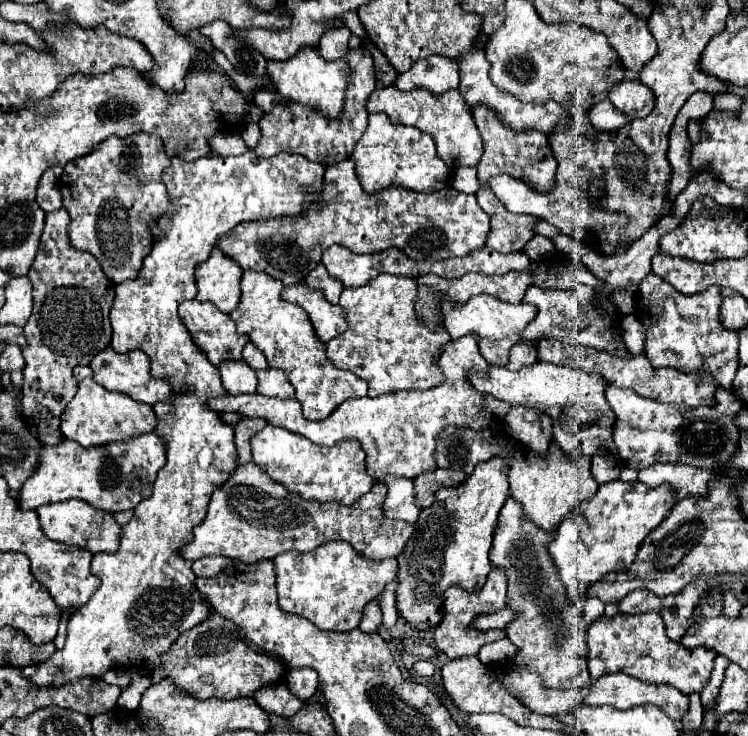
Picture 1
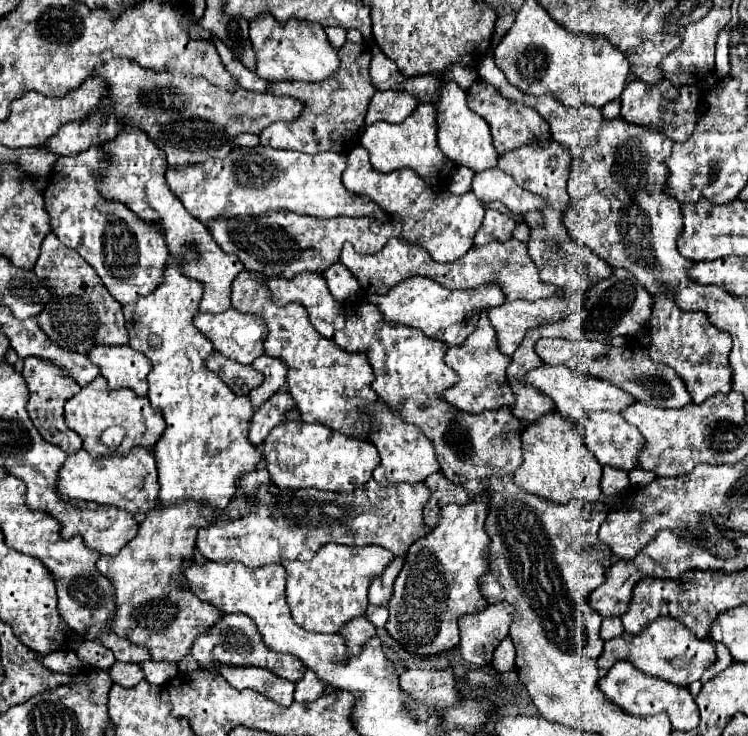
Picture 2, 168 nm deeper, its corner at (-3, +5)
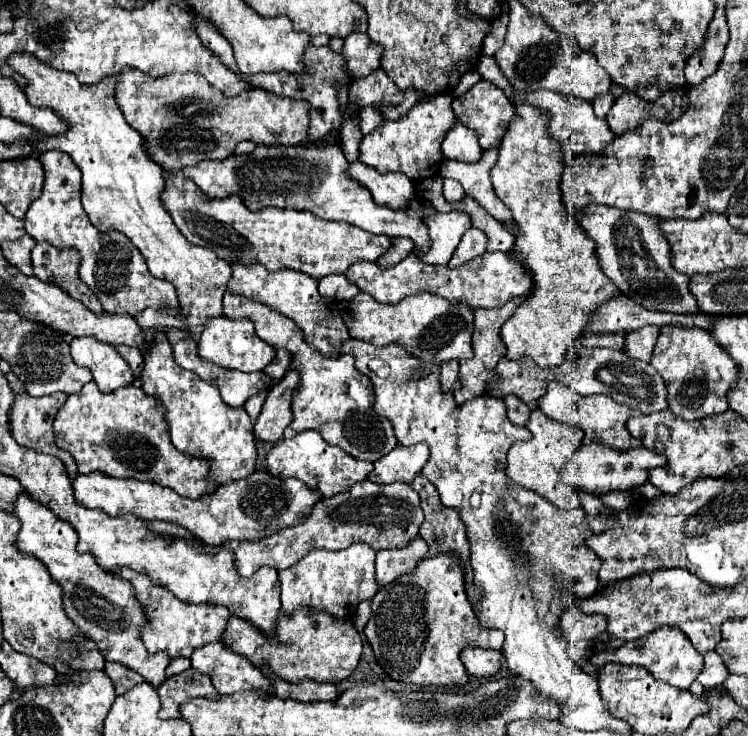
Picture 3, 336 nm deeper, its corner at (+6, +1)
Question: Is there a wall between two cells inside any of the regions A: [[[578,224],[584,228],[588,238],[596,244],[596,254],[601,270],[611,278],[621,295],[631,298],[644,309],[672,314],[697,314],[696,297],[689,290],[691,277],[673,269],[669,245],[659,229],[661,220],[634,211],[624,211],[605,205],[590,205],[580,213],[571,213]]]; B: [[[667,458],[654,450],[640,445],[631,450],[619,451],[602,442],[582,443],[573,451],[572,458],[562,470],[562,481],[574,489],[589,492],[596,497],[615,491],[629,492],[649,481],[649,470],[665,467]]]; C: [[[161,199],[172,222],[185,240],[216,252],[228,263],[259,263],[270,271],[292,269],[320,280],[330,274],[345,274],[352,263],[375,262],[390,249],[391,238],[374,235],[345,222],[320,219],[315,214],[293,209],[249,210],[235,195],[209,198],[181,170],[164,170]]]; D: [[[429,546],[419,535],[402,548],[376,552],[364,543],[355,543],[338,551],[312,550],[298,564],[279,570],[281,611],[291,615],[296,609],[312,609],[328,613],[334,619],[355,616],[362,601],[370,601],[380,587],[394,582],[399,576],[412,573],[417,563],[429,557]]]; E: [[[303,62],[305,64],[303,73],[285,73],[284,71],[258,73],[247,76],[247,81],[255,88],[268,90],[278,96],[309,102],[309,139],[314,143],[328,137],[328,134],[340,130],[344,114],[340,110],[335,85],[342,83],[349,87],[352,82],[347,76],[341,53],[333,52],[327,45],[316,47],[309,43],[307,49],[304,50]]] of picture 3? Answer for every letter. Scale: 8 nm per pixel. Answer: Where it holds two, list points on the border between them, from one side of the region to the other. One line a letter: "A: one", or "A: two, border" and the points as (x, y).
A: one
B: one
C: one
D: two, border (377, 552), (374, 559), (375, 579), (381, 586)
E: one

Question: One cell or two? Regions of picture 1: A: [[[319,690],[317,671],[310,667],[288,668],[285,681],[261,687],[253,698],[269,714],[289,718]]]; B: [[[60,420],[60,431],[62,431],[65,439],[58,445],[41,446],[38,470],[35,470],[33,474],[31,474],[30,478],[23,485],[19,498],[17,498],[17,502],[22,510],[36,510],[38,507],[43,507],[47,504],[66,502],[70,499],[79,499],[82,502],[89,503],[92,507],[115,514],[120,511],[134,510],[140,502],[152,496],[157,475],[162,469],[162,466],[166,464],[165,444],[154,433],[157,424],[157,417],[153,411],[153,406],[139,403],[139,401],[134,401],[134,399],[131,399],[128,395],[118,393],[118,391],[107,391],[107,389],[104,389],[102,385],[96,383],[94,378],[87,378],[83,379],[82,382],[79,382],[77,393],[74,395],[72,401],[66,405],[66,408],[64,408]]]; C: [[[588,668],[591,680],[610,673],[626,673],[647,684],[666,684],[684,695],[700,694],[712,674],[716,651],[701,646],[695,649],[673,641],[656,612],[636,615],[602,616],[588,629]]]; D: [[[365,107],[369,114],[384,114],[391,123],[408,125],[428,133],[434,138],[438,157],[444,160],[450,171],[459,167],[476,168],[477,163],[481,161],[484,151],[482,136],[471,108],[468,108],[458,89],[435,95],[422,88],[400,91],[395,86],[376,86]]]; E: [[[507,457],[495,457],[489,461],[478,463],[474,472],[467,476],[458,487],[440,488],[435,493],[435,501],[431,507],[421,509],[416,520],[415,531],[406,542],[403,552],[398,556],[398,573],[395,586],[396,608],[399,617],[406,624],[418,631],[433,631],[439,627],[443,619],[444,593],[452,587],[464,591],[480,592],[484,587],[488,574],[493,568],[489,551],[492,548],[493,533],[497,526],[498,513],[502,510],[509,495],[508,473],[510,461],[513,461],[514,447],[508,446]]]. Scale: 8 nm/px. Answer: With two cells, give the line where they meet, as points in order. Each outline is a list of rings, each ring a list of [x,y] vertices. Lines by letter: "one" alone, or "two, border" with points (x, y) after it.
A: two, border (285, 680), (289, 690), (305, 703)
B: two, border (153, 432), (145, 432), (125, 440), (88, 447), (81, 446), (77, 442), (65, 438)
C: one
D: one
E: one

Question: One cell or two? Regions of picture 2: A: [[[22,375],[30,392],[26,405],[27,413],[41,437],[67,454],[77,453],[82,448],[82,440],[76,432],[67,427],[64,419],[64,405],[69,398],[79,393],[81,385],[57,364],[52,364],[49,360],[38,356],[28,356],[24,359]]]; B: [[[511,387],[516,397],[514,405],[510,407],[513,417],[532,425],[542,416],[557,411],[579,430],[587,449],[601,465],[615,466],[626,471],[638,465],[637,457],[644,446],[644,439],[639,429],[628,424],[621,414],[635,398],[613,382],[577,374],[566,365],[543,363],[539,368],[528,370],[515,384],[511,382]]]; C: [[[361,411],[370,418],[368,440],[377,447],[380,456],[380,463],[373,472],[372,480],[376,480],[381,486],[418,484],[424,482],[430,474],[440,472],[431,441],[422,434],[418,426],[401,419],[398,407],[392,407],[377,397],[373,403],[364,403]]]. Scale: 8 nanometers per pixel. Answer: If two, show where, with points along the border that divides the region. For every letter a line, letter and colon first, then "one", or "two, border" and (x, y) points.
A: one
B: two, border (520, 380), (524, 385), (534, 387), (538, 391), (545, 393), (552, 400), (556, 410)
C: one

